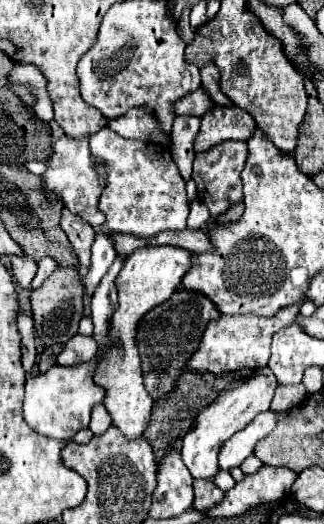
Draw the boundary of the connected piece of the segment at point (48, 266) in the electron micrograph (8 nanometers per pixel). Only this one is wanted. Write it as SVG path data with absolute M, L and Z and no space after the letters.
M46 257L46 259L40 259L38 261L38 273L36 273L36 277L34 277L34 281L32 281L32 289L38 289L40 285L42 285L42 281L56 269L58 265L50 259L50 257Z

